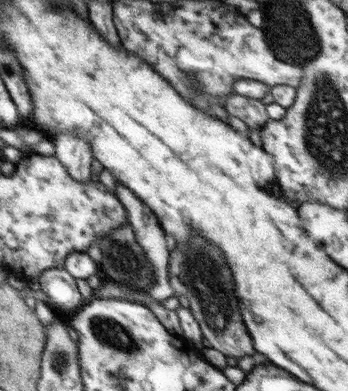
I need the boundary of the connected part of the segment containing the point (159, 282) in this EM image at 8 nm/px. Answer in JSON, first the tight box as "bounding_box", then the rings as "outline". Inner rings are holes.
{"bounding_box":[115,184,173,303],"outline":[[[121,184],[115,186],[115,194],[123,198],[123,206],[127,206],[127,224],[135,234],[135,240],[143,250],[147,260],[154,270],[154,280],[148,288],[147,294],[157,303],[163,302],[165,298],[173,296],[170,282],[167,282],[167,246],[163,240],[163,230],[159,228],[157,218],[151,214],[147,206],[143,206],[141,200],[137,200],[127,188]],[[131,214],[131,218],[129,218]]]}

